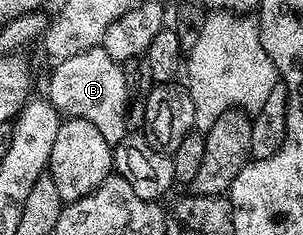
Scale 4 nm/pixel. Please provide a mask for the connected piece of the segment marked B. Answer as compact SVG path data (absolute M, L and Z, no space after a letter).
M108 47L83 50L83 54L75 54L75 58L67 58L56 65L57 68L49 76L49 93L47 99L56 112L62 117L83 118L83 122L91 122L107 142L116 145L127 134L126 130L126 90L125 69L122 67Z

